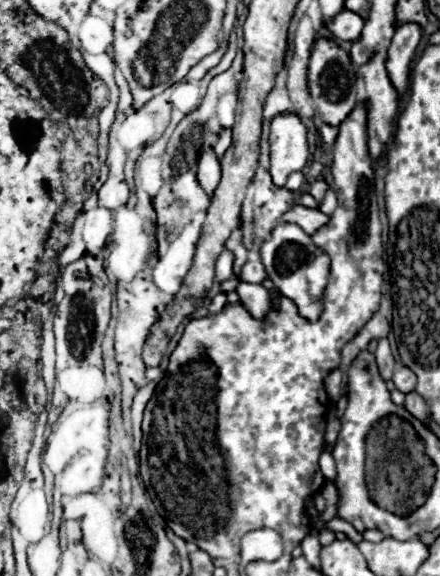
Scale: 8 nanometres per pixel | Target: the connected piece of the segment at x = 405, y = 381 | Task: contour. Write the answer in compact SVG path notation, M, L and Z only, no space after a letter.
M397 364L395 374L393 374L393 382L395 382L395 388L397 388L397 390L401 390L401 392L407 394L407 392L415 390L417 378L415 378L415 372L413 372L413 370L407 370L407 366Z

